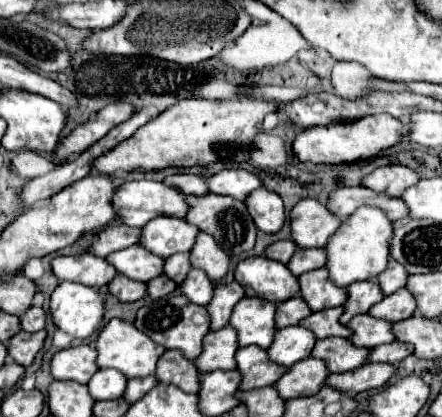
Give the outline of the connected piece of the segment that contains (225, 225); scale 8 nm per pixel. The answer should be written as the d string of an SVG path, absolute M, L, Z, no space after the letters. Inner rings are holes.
M186 195L186 203L188 203L188 213L184 217L184 221L196 225L200 231L208 233L214 237L214 241L222 247L222 251L226 251L228 255L238 255L242 251L250 251L254 247L256 241L256 225L250 219L246 205L238 199L230 199L230 197L222 197L222 195Z

